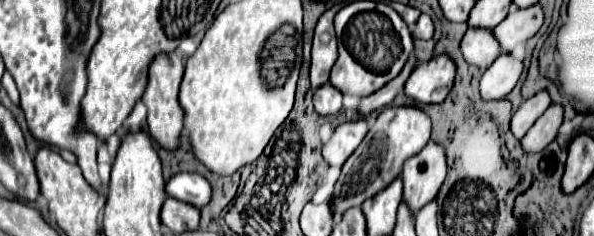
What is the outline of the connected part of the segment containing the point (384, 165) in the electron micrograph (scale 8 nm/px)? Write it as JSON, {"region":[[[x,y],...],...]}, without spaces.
{"region":[[[388,106],[384,108],[376,124],[370,128],[364,142],[356,148],[356,152],[346,160],[340,180],[334,188],[334,214],[336,218],[346,212],[346,208],[360,206],[366,198],[374,196],[378,190],[386,188],[396,176],[402,172],[402,164],[406,158],[418,154],[422,146],[430,140],[430,116],[414,106]]]}

